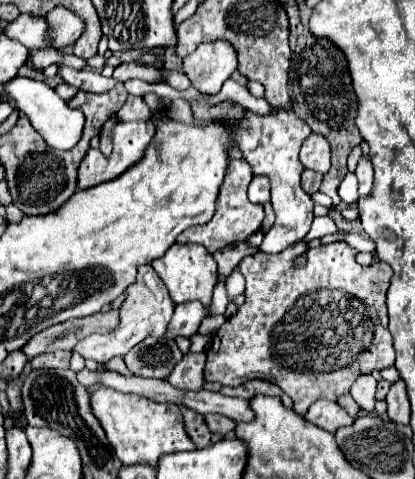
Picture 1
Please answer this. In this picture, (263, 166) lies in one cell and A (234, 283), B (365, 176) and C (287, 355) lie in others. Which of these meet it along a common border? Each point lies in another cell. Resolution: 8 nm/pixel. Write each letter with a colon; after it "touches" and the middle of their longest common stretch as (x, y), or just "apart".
A: apart
B: apart
C: touches (280, 250)

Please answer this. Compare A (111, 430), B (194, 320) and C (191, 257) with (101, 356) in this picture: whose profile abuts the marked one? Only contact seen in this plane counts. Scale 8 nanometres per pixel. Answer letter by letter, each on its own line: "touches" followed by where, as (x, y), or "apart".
A: apart
B: touches (169, 321)
C: touches (163, 282)

